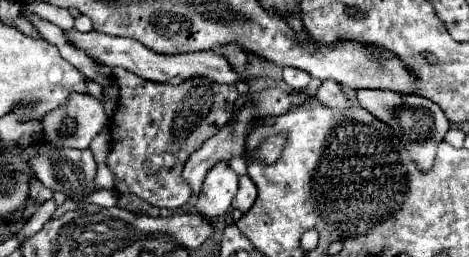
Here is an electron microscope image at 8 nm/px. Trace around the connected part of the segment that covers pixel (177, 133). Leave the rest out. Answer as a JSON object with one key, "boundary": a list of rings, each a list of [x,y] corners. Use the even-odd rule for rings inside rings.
{"boundary":[[[120,67],[112,71],[120,89],[118,109],[110,127],[112,151],[106,159],[114,173],[114,187],[118,193],[134,193],[156,207],[178,209],[192,197],[190,185],[182,181],[184,163],[192,151],[232,117],[232,105],[238,99],[236,85],[188,79],[188,83],[172,87],[168,83],[146,81]],[[152,157],[160,157],[160,171],[152,165]]]}

